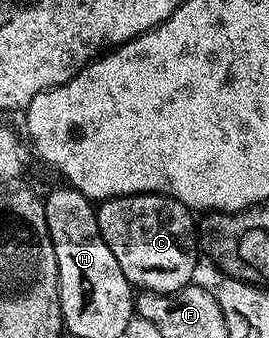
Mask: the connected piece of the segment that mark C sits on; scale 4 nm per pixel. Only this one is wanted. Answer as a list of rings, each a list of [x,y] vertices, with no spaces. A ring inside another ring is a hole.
[[[129,194],[125,198],[108,198],[96,207],[96,212],[99,232],[115,260],[119,260],[119,268],[123,268],[130,286],[151,294],[170,294],[194,281],[199,242],[195,237],[195,218],[188,206],[165,194]]]

